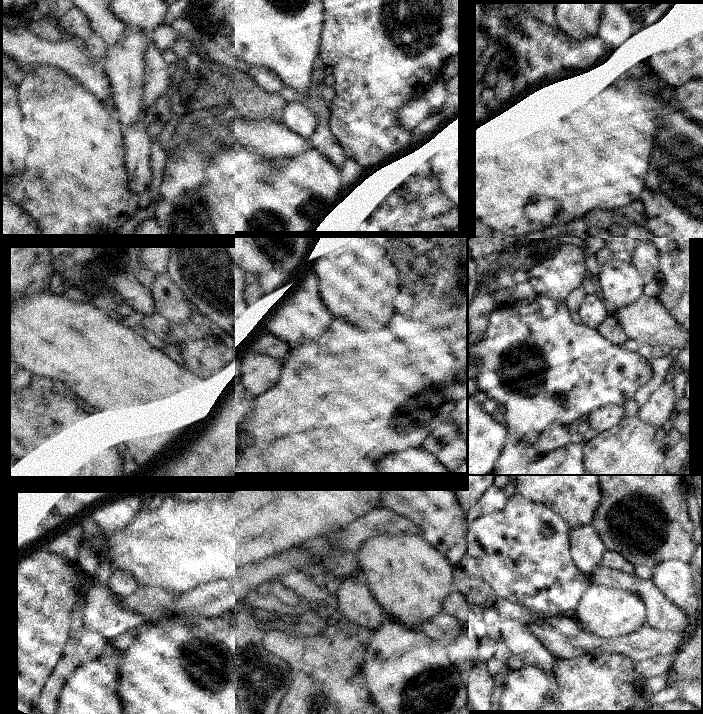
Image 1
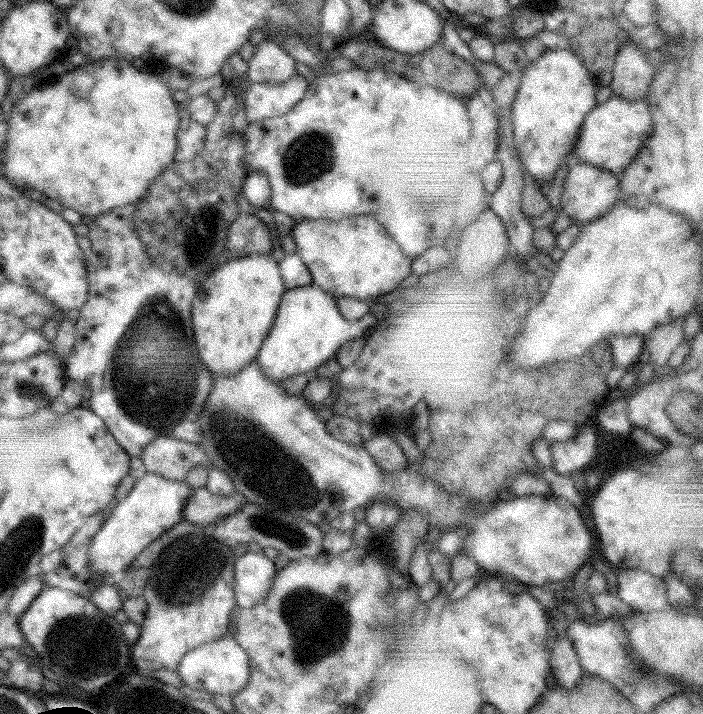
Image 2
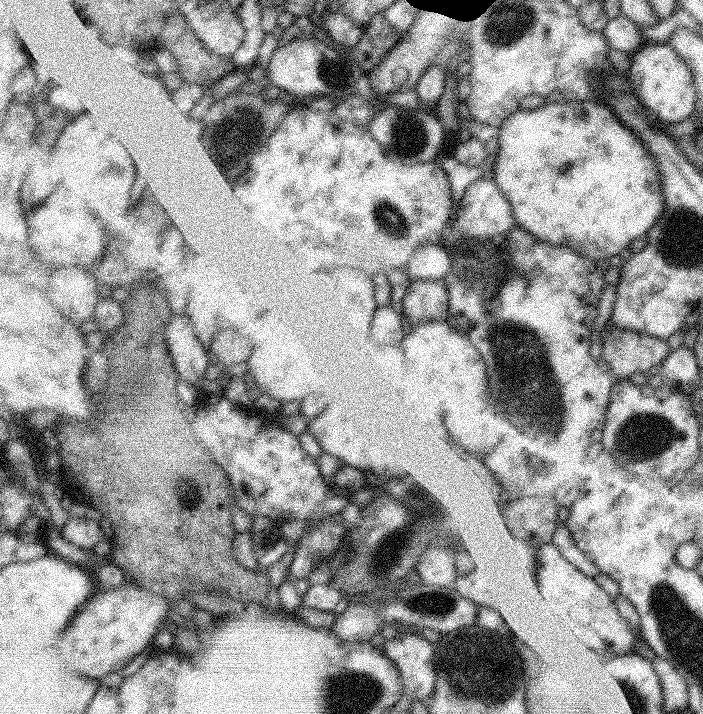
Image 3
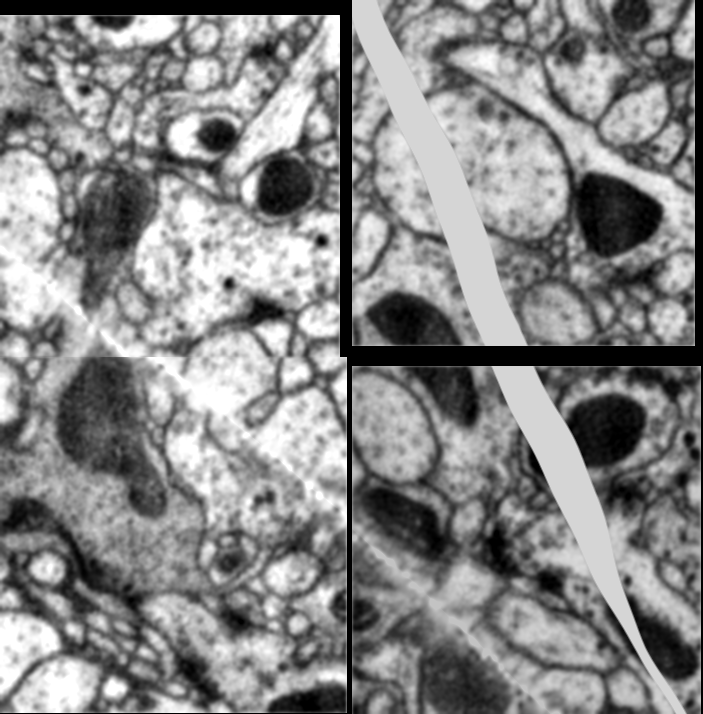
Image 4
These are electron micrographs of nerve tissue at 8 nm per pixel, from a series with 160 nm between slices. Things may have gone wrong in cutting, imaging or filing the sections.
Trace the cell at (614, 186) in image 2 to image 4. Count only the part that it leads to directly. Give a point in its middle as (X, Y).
(14, 356)

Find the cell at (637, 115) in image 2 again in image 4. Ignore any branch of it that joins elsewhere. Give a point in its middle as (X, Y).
(27, 295)

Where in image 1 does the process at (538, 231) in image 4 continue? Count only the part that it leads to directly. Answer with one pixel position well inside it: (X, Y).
(587, 144)

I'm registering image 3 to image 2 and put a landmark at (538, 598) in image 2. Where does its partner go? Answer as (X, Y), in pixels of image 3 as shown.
(122, 681)

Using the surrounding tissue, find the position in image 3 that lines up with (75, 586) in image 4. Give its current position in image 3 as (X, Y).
(111, 548)

